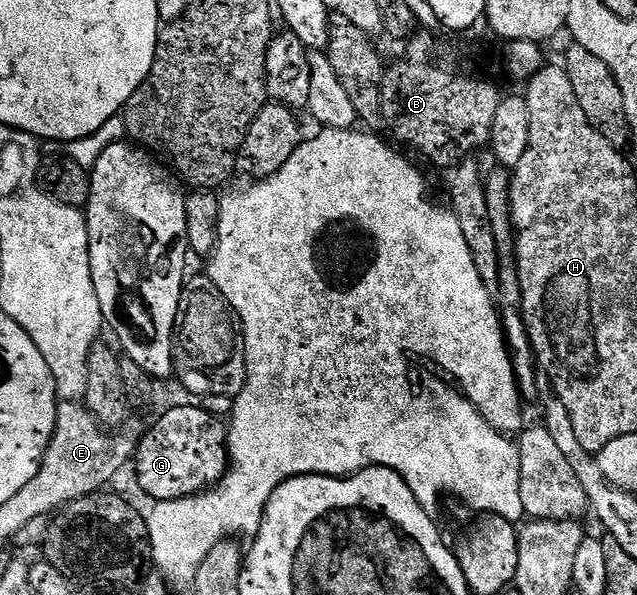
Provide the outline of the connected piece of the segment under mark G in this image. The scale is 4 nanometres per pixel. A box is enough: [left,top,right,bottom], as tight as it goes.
[135,404,229,502]

